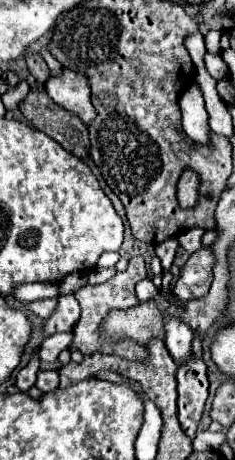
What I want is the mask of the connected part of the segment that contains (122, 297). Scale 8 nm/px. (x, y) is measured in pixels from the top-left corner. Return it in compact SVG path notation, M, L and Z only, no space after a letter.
M131 259L125 272L117 272L111 280L107 280L107 282L103 282L103 284L95 284L95 286L87 284L87 286L79 288L79 290L75 292L75 298L77 298L77 302L81 304L81 320L79 320L77 326L73 328L73 334L75 334L75 336L73 336L73 342L71 342L69 350L79 350L83 356L89 356L89 354L95 354L95 352L99 352L99 354L115 354L115 350L131 350L135 344L125 342L125 344L115 344L115 346L111 346L111 344L107 344L107 342L101 342L95 332L97 332L99 324L103 322L105 314L107 314L111 308L129 308L129 306L139 304L139 300L137 300L137 296L135 296L135 284L141 282L141 280L146 277L146 263L144 261Z

